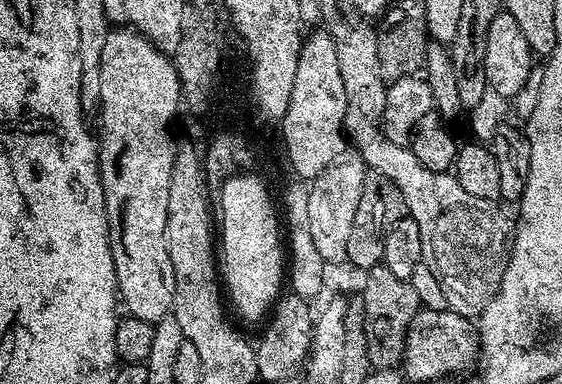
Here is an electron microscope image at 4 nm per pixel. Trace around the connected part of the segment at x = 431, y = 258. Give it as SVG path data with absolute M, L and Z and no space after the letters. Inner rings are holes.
M337 20L333 25L327 28L330 36L337 44L337 53L339 54L339 74L343 74L343 90L347 93L347 114L345 115L345 127L343 129L348 143L352 145L358 154L363 158L366 169L371 172L378 172L383 174L383 178L387 178L393 183L399 190L399 194L403 194L403 202L405 203L405 211L409 217L416 224L419 225L419 234L423 238L423 254L421 259L426 266L431 270L431 274L435 274L435 279L439 282L440 288L443 290L443 295L447 297L447 308L450 312L459 314L460 316L467 316L470 318L480 317L481 312L491 302L491 298L499 290L501 285L501 279L503 274L507 270L507 262L509 261L509 250L511 247L511 237L515 231L514 221L509 220L509 216L504 212L500 203L488 200L487 198L475 198L472 194L467 194L467 190L463 190L463 186L459 186L456 175L449 172L432 172L427 170L427 166L423 166L423 162L419 162L419 158L415 158L412 147L409 146L395 146L395 142L385 139L383 130L381 129L381 123L383 122L383 106L385 105L385 89L387 87L387 81L381 76L379 70L379 50L377 49L377 33L372 27L368 28L368 23L357 22L361 24L348 24L345 20Z

